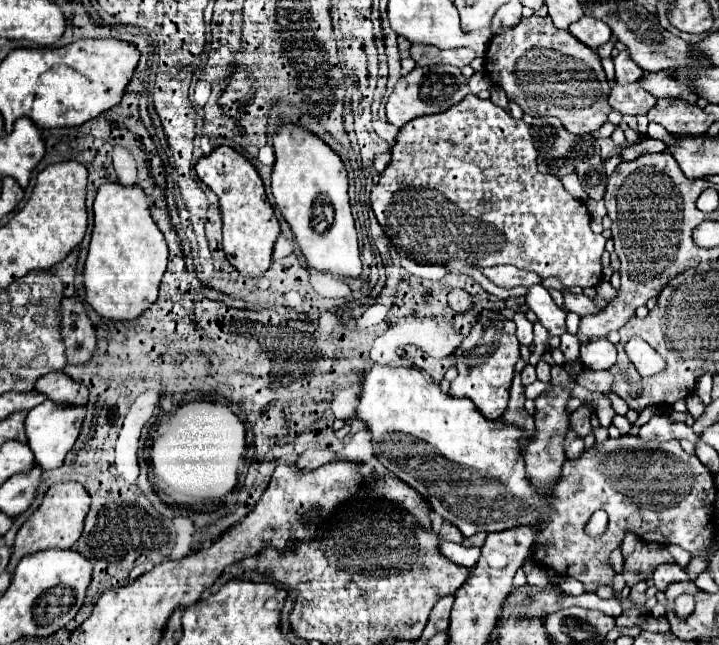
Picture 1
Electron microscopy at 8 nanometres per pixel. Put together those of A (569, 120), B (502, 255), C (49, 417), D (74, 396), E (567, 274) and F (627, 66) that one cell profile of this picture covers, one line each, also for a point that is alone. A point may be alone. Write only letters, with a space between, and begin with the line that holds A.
A
B E
C
D
F

